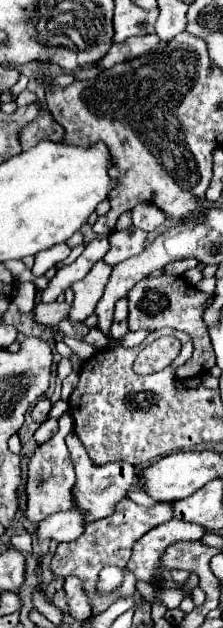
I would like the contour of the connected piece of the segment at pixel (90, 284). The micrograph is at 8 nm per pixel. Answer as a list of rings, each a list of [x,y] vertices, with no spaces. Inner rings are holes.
[[[96,262],[94,268],[86,274],[86,278],[72,284],[76,298],[72,302],[72,310],[68,314],[68,320],[80,322],[80,320],[88,318],[90,314],[94,314],[96,302],[104,294],[104,286],[110,278],[110,272],[112,272],[112,268],[108,264]]]

